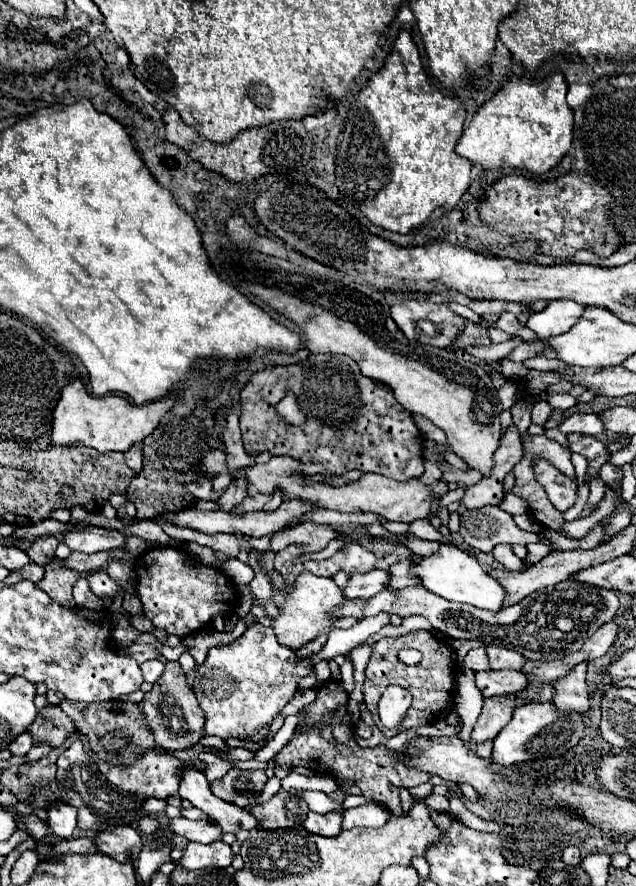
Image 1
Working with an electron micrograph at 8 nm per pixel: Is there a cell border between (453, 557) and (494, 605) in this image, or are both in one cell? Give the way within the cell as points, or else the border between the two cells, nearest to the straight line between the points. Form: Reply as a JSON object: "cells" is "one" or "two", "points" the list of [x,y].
{"cells":"one","points":[[469,588]]}

